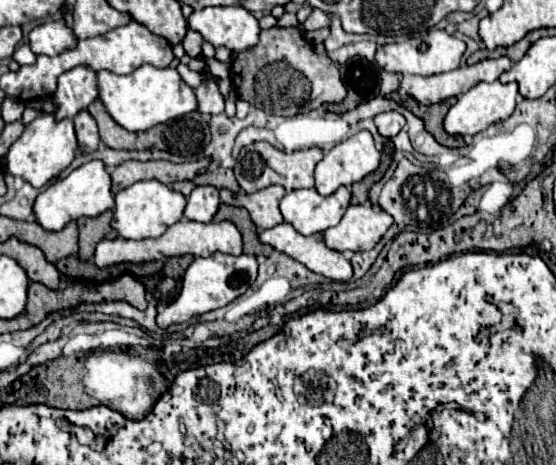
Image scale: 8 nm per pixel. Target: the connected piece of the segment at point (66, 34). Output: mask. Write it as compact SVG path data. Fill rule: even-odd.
M63 18L51 20L35 26L29 32L29 46L35 54L57 56L65 50L73 50L77 46L77 36L73 34L73 28L67 26Z

